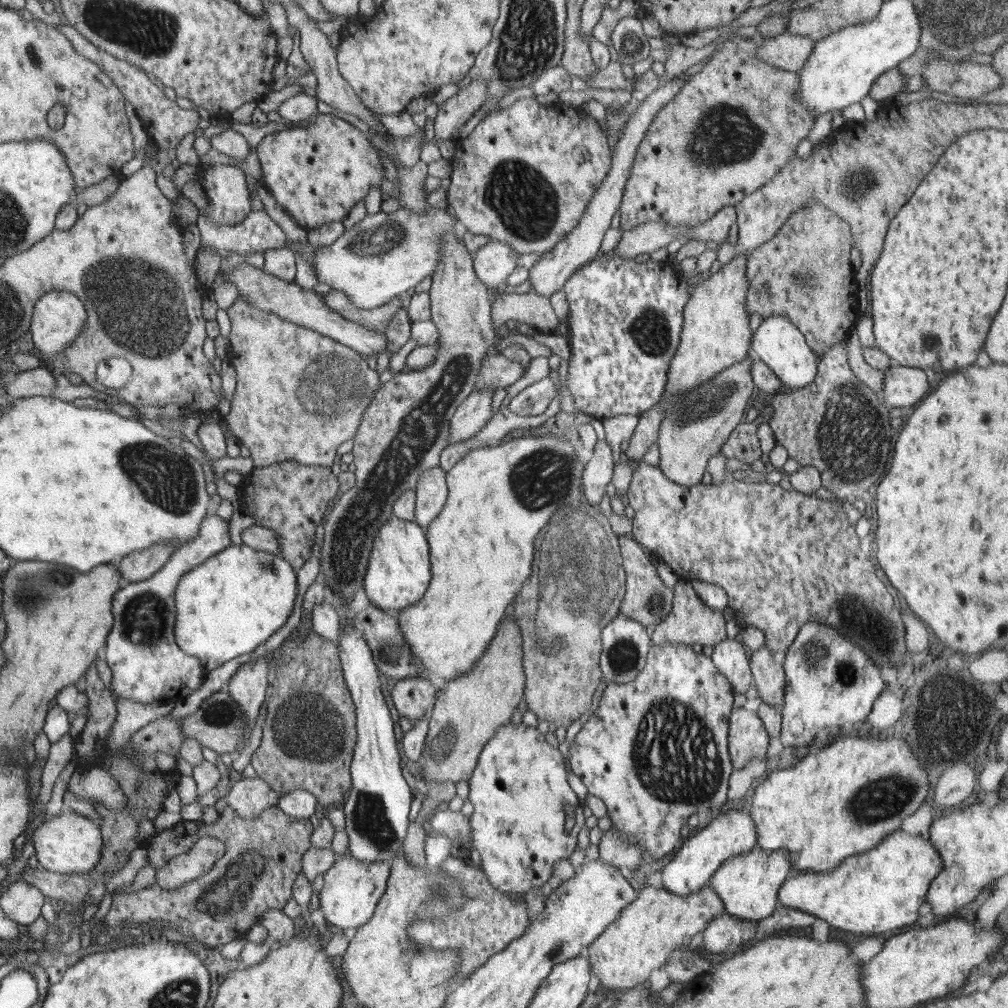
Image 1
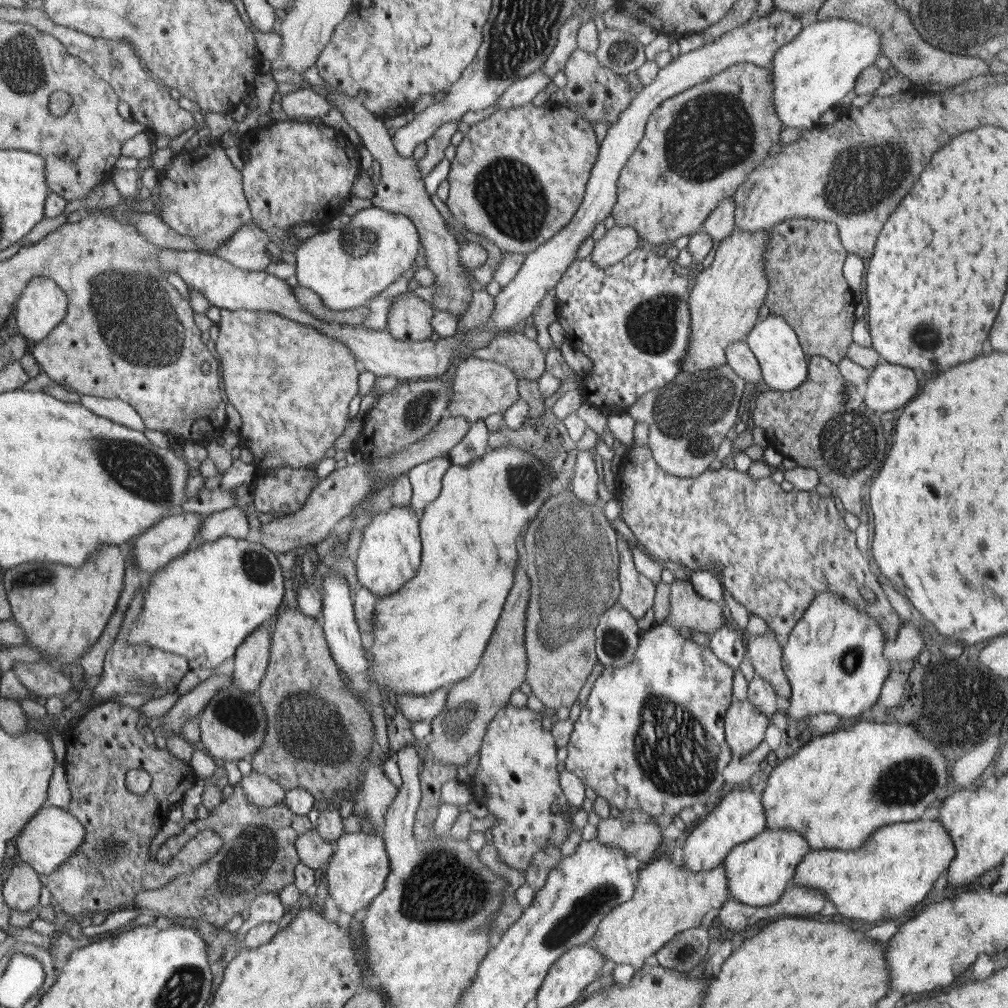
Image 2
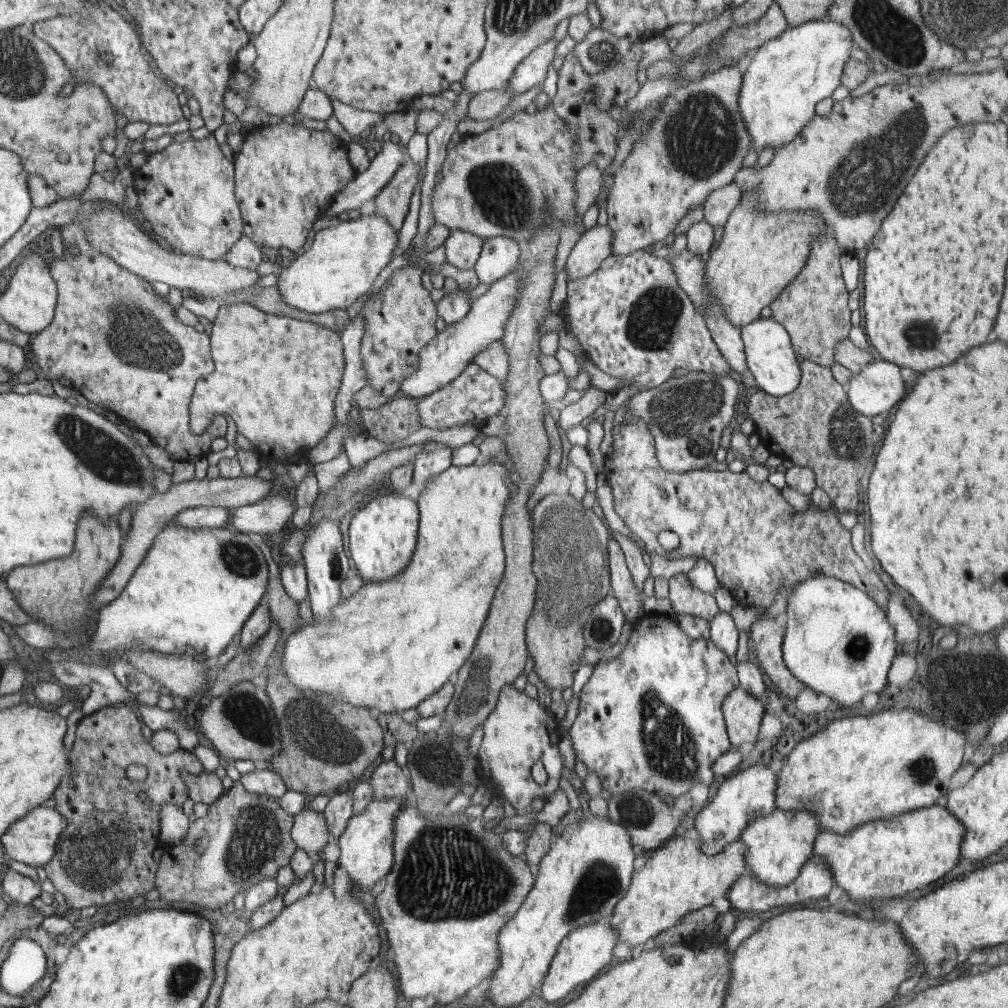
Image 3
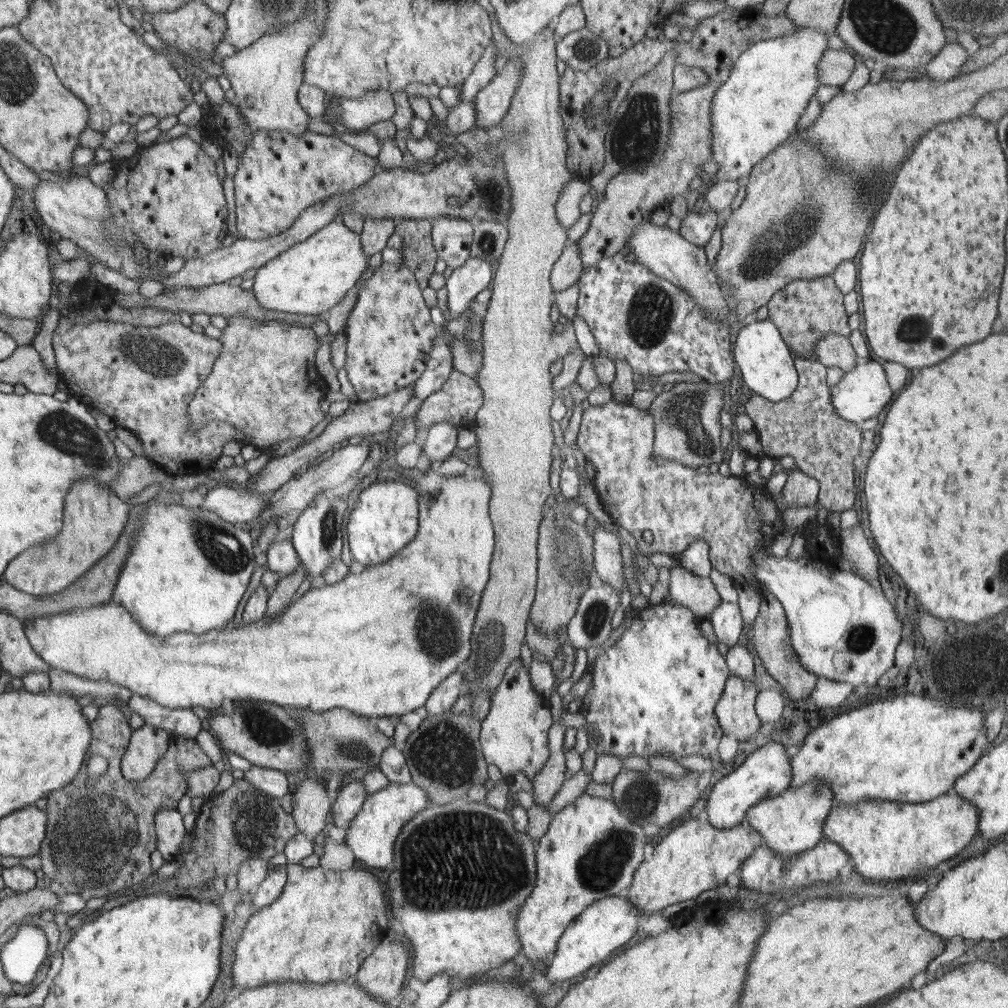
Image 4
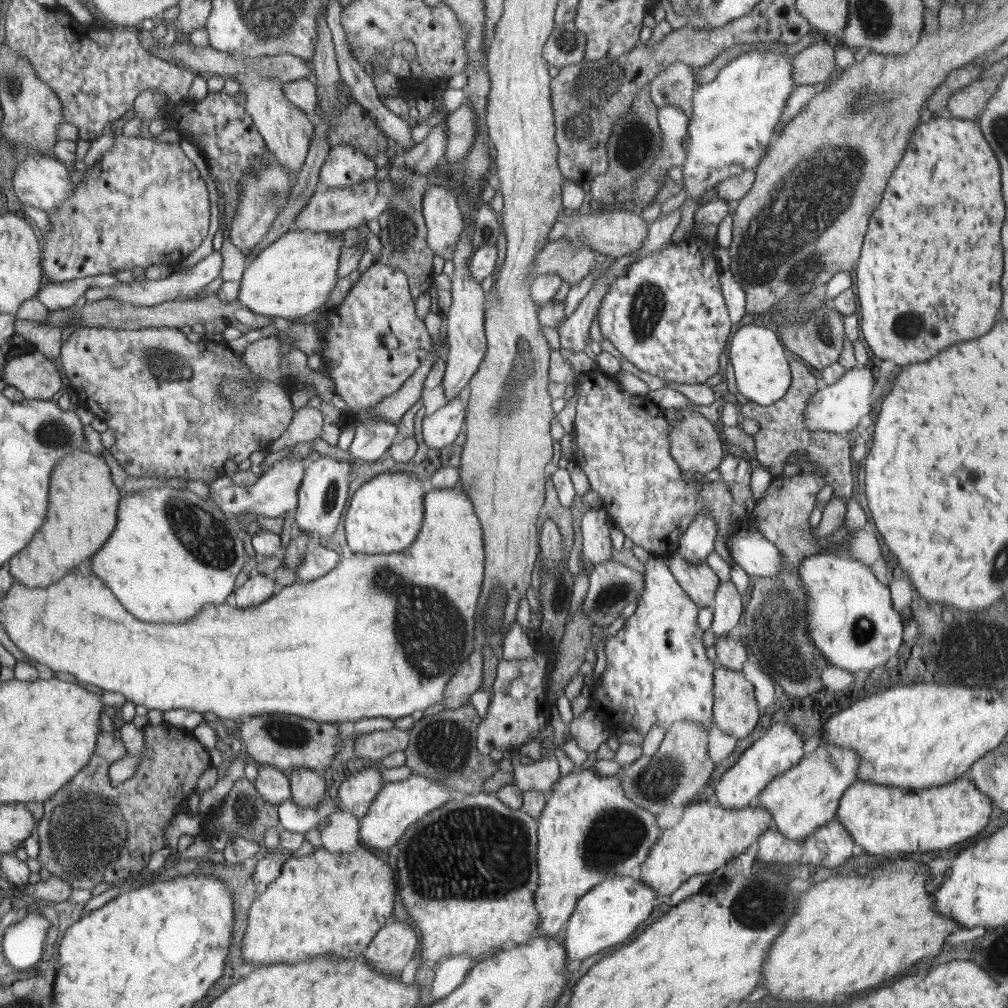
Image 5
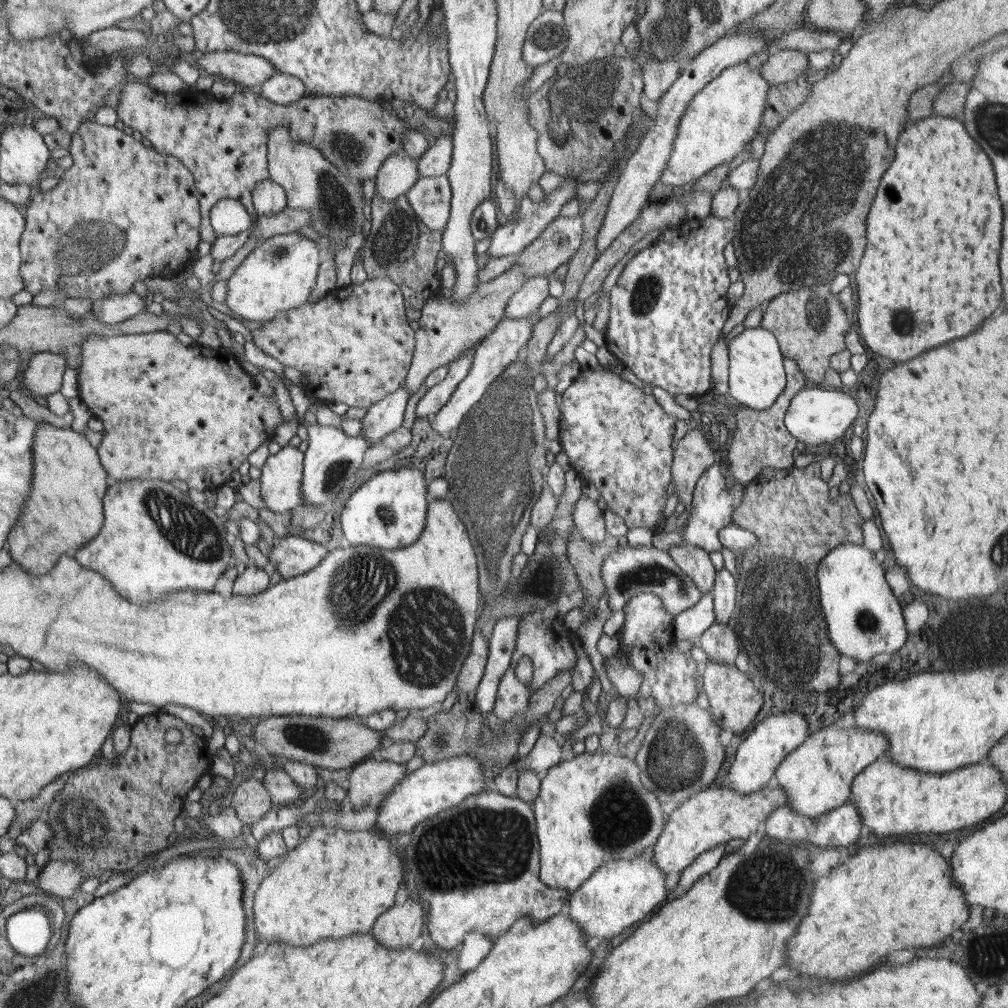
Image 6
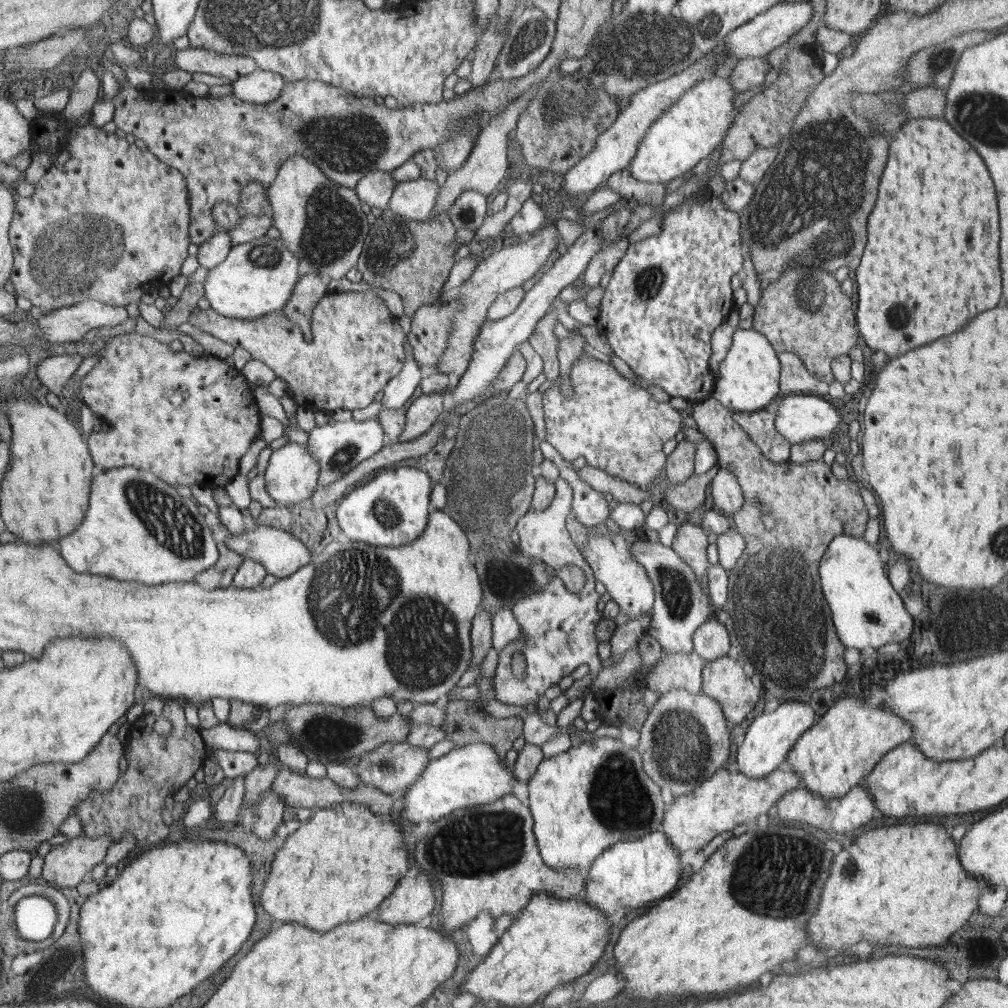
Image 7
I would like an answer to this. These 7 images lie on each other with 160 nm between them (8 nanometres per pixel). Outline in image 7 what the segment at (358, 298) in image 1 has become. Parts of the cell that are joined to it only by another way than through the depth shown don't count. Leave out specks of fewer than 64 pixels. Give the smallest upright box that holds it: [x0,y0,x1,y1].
[204,237,301,319]

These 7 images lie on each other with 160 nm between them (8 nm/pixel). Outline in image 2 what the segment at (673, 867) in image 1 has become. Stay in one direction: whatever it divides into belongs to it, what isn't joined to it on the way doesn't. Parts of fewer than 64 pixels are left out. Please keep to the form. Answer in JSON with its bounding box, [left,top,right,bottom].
[683,785,766,872]

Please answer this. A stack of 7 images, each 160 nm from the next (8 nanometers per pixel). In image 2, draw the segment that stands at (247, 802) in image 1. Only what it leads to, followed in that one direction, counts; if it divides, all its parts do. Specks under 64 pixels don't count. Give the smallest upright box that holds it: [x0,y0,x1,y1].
[239,772,285,806]

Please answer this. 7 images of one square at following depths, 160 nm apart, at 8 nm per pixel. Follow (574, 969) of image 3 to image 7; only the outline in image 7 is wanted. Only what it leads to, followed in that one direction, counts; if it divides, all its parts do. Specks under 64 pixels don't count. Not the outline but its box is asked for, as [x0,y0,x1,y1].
[583,831,682,916]

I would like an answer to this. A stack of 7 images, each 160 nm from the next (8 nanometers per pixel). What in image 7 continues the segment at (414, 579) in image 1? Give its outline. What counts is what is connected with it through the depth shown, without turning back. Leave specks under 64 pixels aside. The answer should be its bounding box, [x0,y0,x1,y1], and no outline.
[337,467,435,547]

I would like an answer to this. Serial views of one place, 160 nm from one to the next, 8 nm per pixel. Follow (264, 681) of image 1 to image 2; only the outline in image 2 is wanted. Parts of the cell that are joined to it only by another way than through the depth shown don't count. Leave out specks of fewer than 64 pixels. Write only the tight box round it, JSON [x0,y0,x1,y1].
[233,626,270,692]

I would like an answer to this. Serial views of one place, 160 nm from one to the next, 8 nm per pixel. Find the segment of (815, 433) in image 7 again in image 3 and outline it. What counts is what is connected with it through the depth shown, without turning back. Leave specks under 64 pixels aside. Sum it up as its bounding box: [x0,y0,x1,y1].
[846,359,906,417]

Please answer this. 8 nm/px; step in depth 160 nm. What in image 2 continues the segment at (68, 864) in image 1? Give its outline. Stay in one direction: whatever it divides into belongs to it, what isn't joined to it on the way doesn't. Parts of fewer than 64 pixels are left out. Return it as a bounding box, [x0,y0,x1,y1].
[15,805,85,875]

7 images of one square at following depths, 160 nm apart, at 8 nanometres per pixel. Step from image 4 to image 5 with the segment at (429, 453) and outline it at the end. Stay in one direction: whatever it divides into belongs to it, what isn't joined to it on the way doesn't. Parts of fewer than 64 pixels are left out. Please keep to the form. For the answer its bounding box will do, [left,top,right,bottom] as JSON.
[423,395,466,448]

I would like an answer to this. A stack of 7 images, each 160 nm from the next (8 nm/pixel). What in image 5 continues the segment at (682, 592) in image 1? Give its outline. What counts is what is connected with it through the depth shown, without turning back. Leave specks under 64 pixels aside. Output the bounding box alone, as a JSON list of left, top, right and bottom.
[666,552,720,608]

